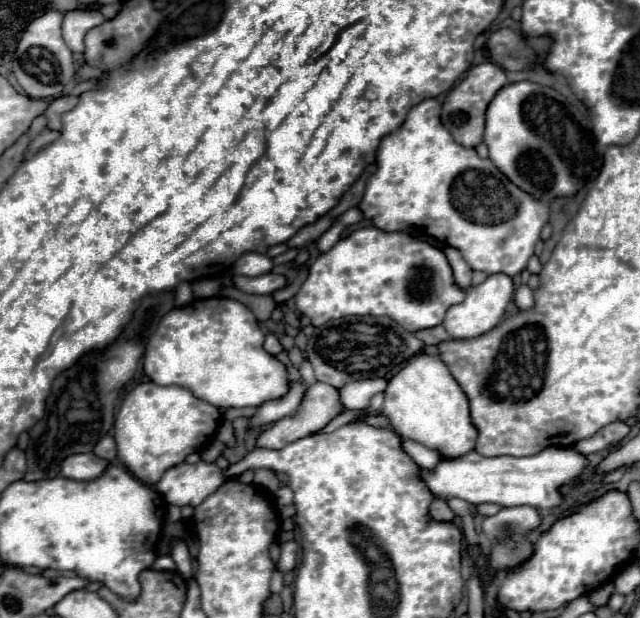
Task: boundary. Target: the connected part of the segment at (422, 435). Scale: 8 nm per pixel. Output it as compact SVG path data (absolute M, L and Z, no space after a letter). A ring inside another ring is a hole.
M419 352L409 358L409 362L387 382L385 402L381 414L389 418L401 436L421 442L427 448L439 450L447 458L463 456L475 448L477 430L469 418L469 402L463 388L439 356Z

